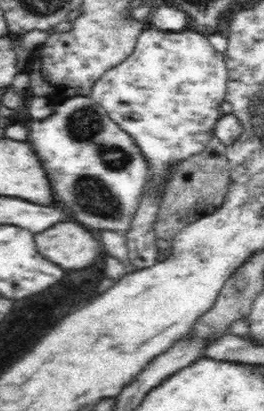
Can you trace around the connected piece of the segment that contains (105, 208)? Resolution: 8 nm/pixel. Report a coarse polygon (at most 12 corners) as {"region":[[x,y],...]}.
{"region":[[91,96],[31,119],[54,193],[128,233],[147,161]]}

